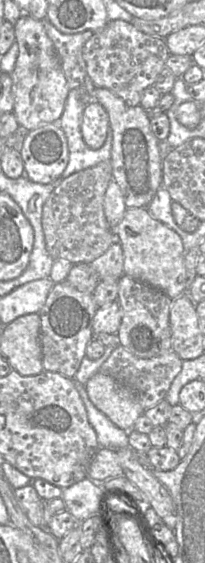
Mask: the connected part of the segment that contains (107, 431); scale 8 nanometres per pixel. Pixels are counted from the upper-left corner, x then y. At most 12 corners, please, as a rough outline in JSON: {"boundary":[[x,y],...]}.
{"boundary":[[75,381],[99,446],[129,448],[128,431],[117,427]]}

